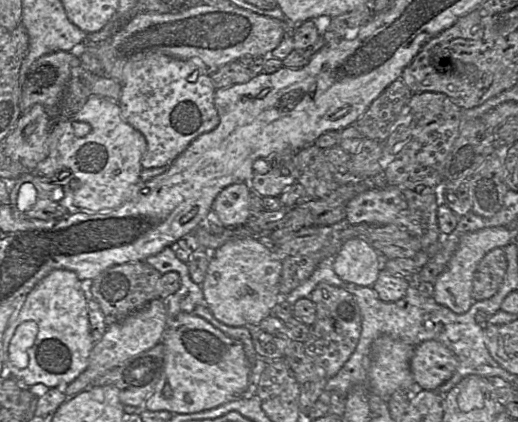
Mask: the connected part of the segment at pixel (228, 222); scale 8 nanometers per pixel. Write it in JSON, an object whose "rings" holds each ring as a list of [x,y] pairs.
{"rings":[[[250,183],[224,188],[215,198],[211,211],[223,226],[243,226],[251,216]]]}

